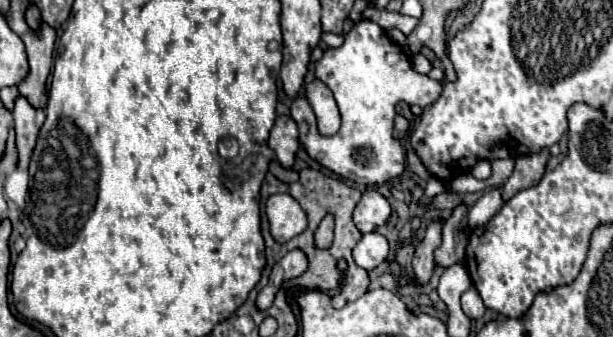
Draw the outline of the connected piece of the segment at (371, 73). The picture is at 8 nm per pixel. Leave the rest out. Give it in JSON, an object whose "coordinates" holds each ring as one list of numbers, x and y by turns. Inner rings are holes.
{"coordinates":[[368,19,358,21,350,29,350,33,346,33,344,45,340,49,326,49,324,57,316,63,316,77,320,81,314,79,304,87,308,101,304,97,298,97,290,107,292,119,298,123,300,141,306,147,308,155,314,161,318,161,322,167,330,169,332,173,366,187,378,187,384,185,388,179,400,177,406,169,406,159,403,146,401,143,396,143,396,139,392,137,394,107,398,101,402,101,404,95,408,95,406,93,408,89,418,89,416,93,428,89,428,95,432,95,432,103,434,103,438,95,442,95,442,87,444,87,442,81,434,81,428,75,418,75,418,71,414,71,410,63,410,55,404,53,404,49,398,43,390,41,382,27,378,27],[336,103,342,113,342,127,340,127,340,113],[316,119,318,119,318,129,316,129]]}

